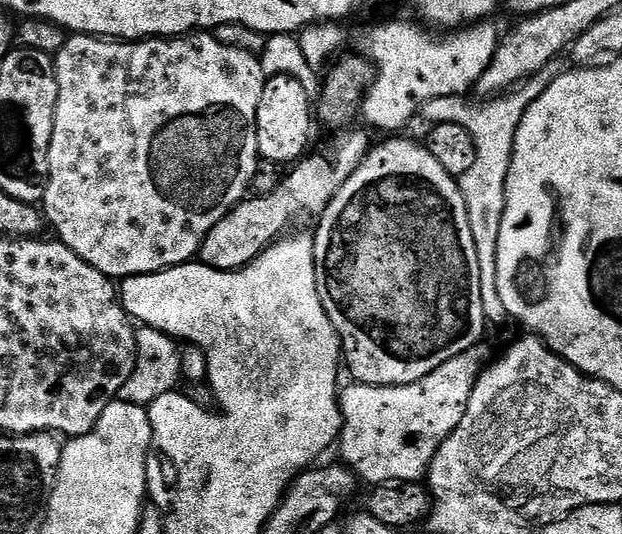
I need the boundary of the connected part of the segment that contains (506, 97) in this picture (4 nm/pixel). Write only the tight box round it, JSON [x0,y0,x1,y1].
[420,63,560,325]

